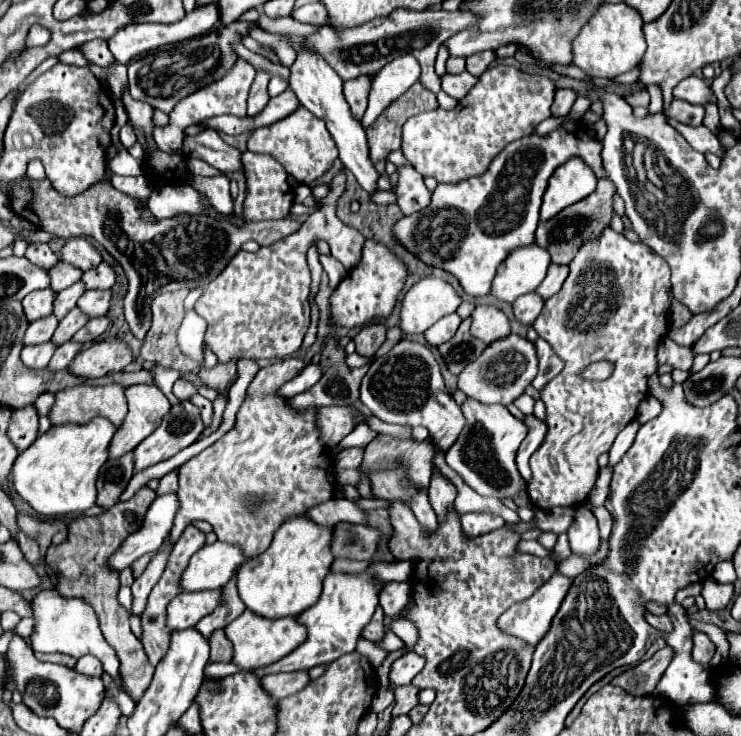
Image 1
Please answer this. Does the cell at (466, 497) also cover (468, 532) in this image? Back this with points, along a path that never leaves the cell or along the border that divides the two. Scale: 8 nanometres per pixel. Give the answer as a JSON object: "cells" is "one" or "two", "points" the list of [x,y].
{"cells":"two","points":[[460,517],[467,513],[480,513],[482,516],[487,516],[488,514],[498,515],[504,519],[507,525]]}

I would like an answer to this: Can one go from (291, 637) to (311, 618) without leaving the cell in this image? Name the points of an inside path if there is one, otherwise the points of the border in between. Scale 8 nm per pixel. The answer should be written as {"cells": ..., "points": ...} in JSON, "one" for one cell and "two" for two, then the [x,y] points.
{"cells":"two","points":[[266,669],[268,666],[273,665],[273,663],[279,662],[287,655],[290,655],[307,638],[307,628],[301,625],[296,620],[296,617]]}

